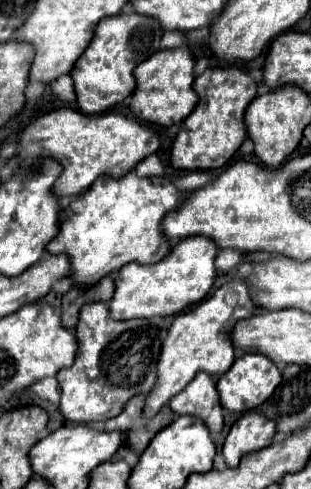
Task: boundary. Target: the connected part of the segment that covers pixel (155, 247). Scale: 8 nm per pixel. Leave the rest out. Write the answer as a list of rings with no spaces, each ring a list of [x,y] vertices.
[[[134,171],[126,173],[120,179],[100,177],[98,181],[92,183],[92,187],[86,193],[82,193],[66,209],[60,211],[58,235],[46,245],[46,251],[50,255],[64,253],[70,259],[70,275],[68,277],[78,287],[96,285],[102,277],[116,273],[126,263],[142,263],[142,265],[158,263],[158,259],[162,259],[170,251],[170,241],[162,235],[162,229],[160,229],[162,217],[170,211],[174,211],[184,201],[184,197],[186,197],[186,193],[176,191],[176,187],[166,177],[142,179],[142,177],[136,177]]]

